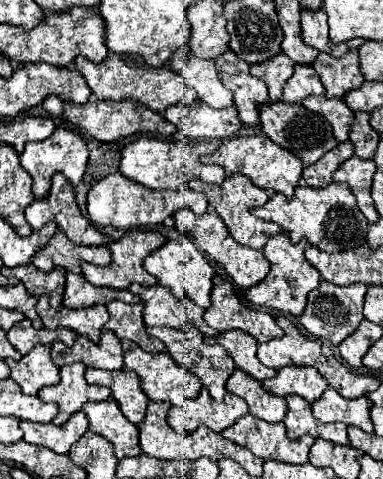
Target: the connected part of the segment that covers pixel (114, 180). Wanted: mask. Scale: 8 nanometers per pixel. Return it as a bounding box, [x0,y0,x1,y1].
[88,173,208,231]

